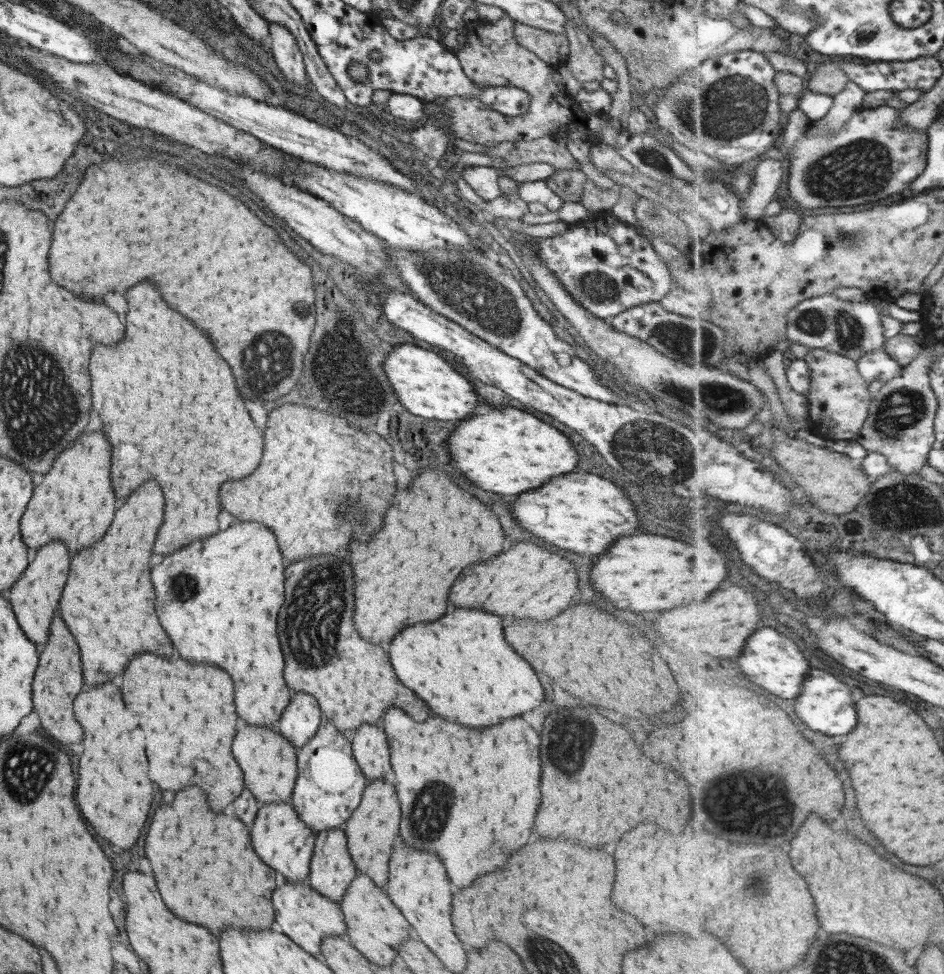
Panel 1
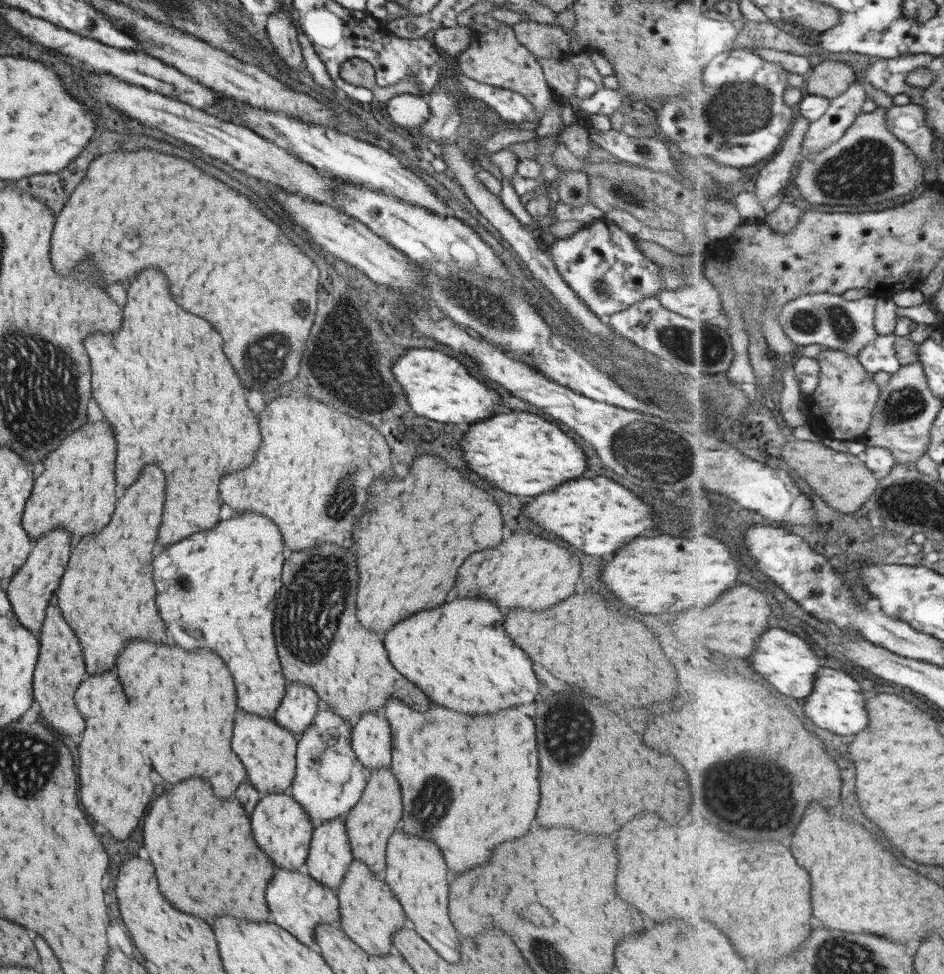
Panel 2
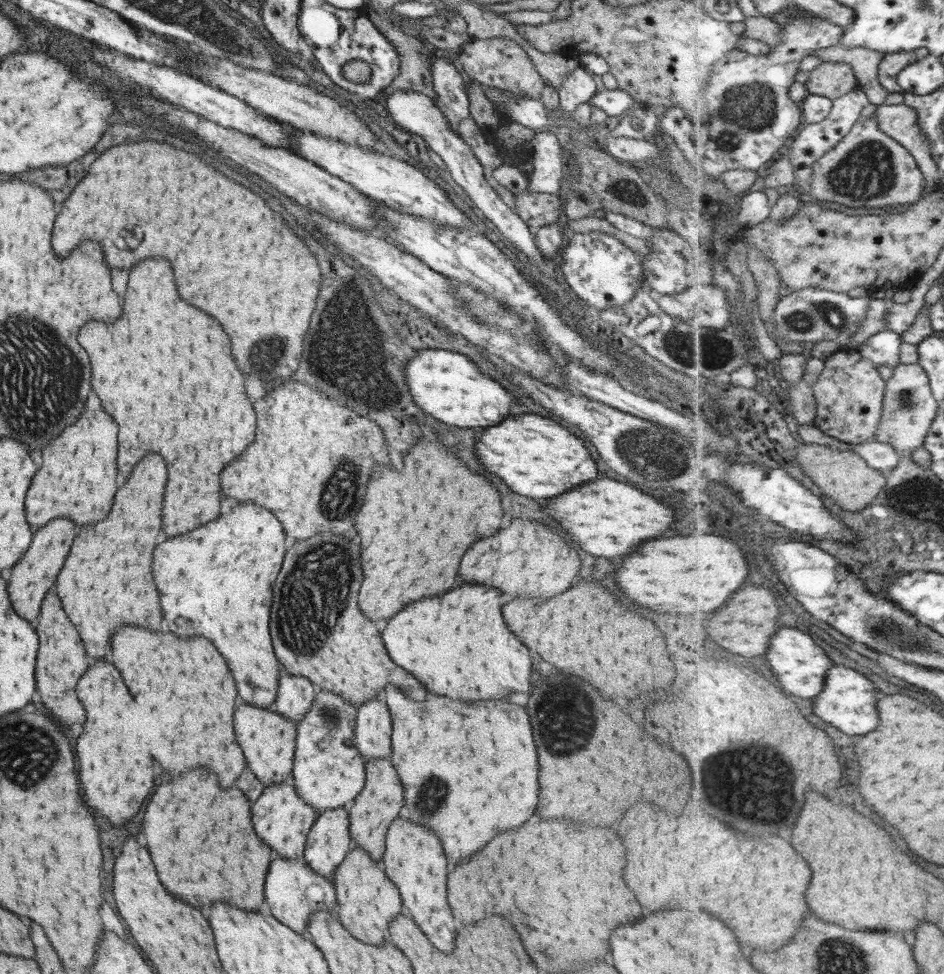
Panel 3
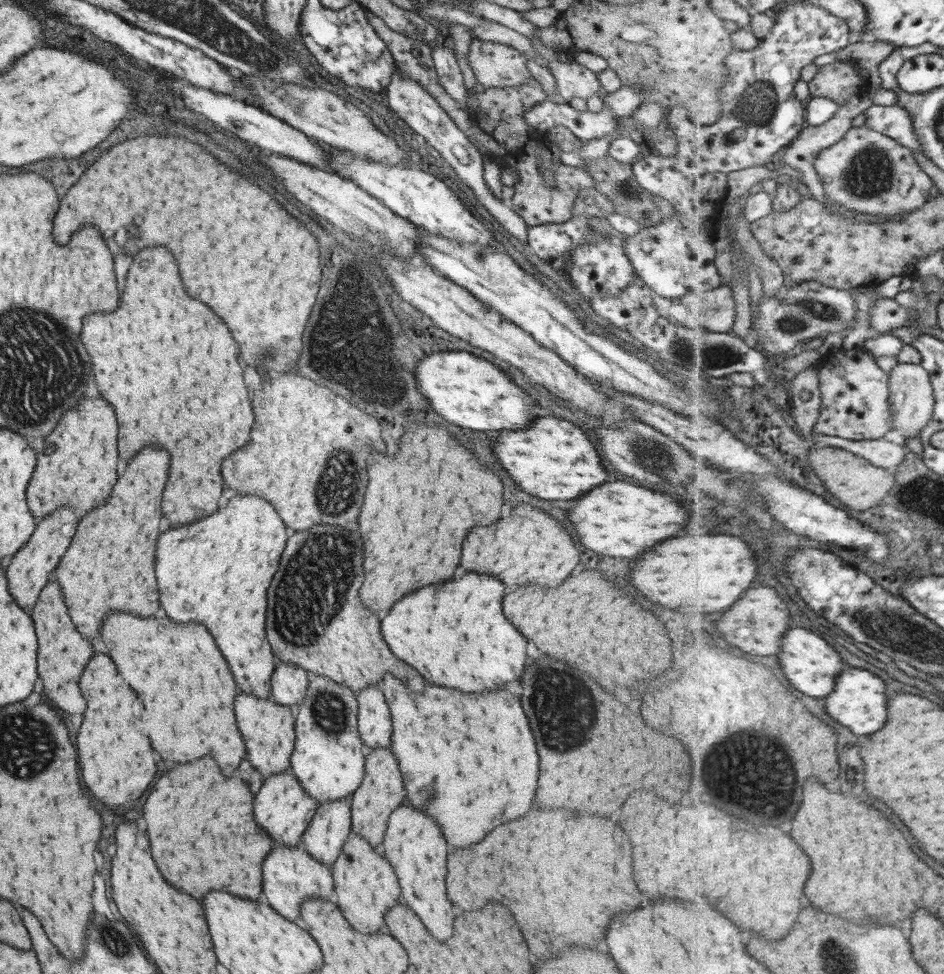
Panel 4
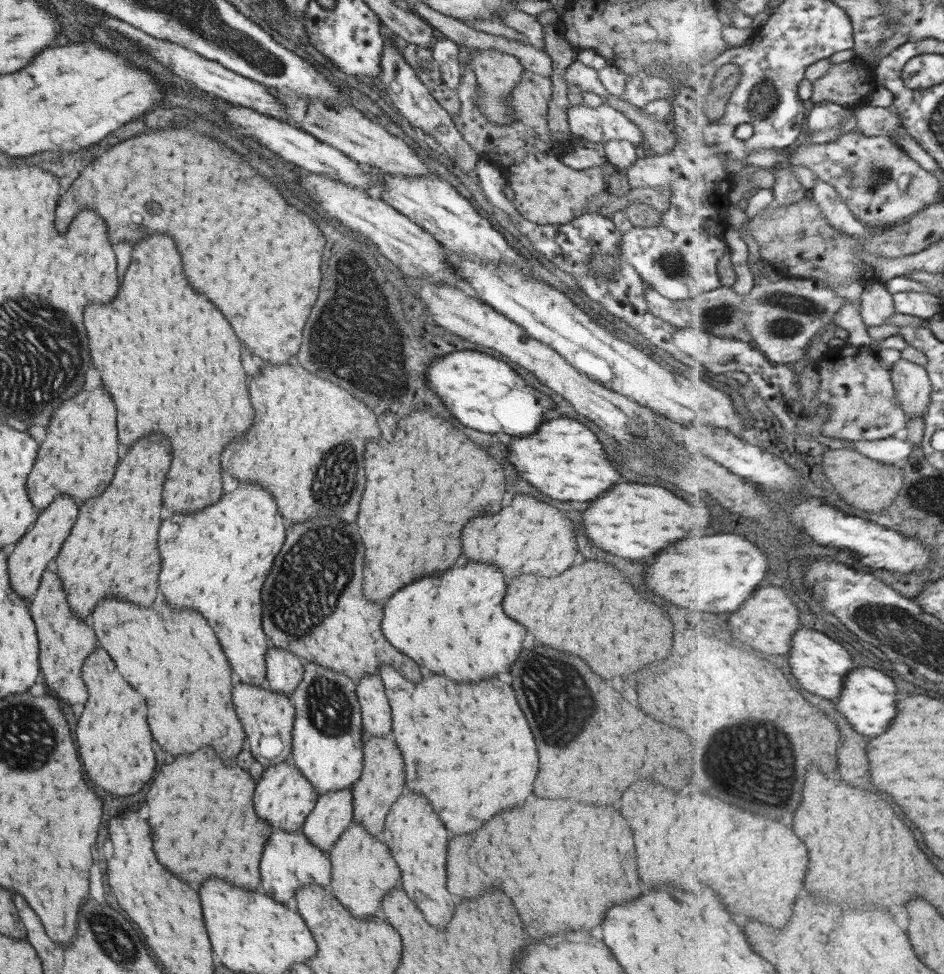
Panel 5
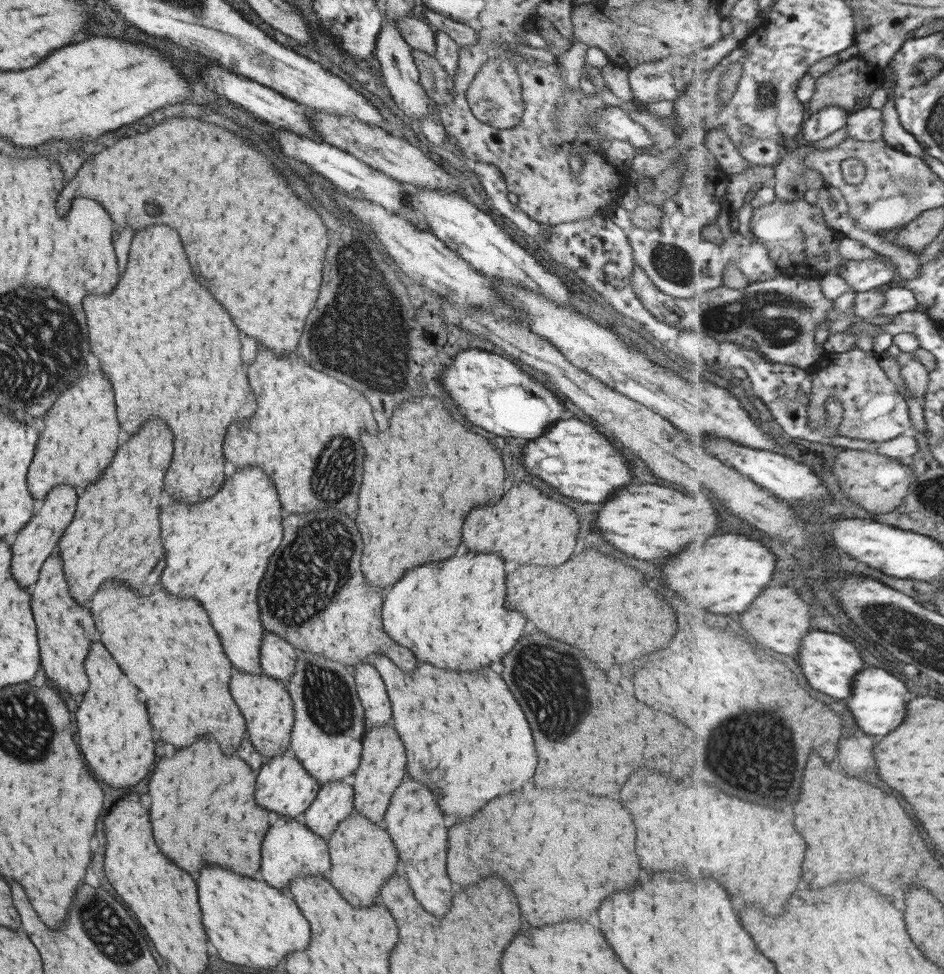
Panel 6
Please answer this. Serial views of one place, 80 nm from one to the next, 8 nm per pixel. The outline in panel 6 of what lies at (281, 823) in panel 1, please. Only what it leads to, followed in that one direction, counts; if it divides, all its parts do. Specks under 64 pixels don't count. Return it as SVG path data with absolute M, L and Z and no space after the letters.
M287 754L272 756L269 762L265 762L257 774L255 780L255 802L257 806L263 806L265 810L286 818L300 818L304 810L313 802L318 789L317 782L311 778L301 763Z

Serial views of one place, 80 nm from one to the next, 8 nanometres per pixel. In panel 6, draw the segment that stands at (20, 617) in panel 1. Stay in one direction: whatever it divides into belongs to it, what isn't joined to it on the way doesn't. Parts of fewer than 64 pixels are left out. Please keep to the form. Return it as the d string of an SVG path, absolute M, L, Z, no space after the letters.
M65 484L53 488L49 492L49 496L45 496L39 512L29 520L29 524L25 524L25 528L21 532L17 532L13 546L11 546L11 576L21 588L27 588L29 584L33 584L37 580L37 572L39 572L43 560L51 554L53 546L57 544L63 530L67 528L67 524L73 518L75 498L77 498L75 490Z

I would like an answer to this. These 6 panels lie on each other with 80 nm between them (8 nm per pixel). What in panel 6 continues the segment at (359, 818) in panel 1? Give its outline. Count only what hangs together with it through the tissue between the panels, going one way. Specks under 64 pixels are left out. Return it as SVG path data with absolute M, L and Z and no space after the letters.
M387 724L366 729L362 736L360 761L350 777L353 789L352 810L377 824L383 818L383 812L387 808L393 790L403 780L403 774L405 774L405 754L403 744L397 738L395 730Z

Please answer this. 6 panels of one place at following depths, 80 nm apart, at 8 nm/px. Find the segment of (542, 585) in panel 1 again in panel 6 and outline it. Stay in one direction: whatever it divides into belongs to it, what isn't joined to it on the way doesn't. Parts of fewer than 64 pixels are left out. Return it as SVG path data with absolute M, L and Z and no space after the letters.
M517 484L499 504L471 510L463 522L461 540L469 552L493 552L513 568L521 564L559 566L573 554L577 532L579 524L571 508L543 496L529 484Z

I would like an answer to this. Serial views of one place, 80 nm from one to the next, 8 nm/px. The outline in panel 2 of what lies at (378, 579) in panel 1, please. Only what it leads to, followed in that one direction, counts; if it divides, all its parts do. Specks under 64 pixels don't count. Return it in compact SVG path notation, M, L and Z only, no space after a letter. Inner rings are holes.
M427 454L413 460L407 480L373 484L365 516L353 528L355 560L359 566L359 624L373 632L389 630L391 624L409 614L443 604L455 584L455 572L461 562L469 554L501 542L499 510L487 502L491 498L485 492L461 478L459 472L445 468L439 458ZM437 494L445 494L445 498L437 498L437 506L433 506L433 496Z

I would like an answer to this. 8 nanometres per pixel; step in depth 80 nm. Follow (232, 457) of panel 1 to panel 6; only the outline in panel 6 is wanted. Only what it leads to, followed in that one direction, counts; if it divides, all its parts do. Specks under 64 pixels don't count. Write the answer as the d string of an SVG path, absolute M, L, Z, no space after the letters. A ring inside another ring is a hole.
M151 226L145 230L139 230L133 240L131 240L131 248L129 248L129 260L127 260L127 268L121 274L121 280L117 282L117 286L113 288L113 292L109 296L85 296L83 298L83 310L85 310L85 320L87 320L87 330L89 330L89 348L95 354L101 372L105 374L105 378L111 384L113 396L115 396L115 406L117 406L117 422L119 428L123 428L127 434L135 434L139 430L139 426L143 424L145 418L149 416L159 416L161 420L167 422L173 438L173 460L165 472L163 478L163 490L171 496L185 496L185 498L171 498L171 500L181 500L187 504L193 502L201 502L207 496L213 496L223 480L223 456L221 456L221 444L223 444L223 436L225 430L231 422L239 422L245 420L253 414L255 410L255 400L251 396L249 384L247 384L247 376L245 376L245 366L241 364L239 358L239 332L235 332L233 322L229 320L229 314L213 300L213 296L209 296L209 292L205 292L191 276L191 268L185 260L181 242L177 232L173 232L173 228L169 226ZM203 416L235 416L235 418L203 418Z

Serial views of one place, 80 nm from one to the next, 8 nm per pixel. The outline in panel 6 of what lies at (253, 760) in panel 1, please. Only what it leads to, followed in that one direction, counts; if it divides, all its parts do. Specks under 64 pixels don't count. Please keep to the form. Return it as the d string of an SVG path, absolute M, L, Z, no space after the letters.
M237 672L229 680L229 692L233 696L233 702L237 704L243 720L249 742L265 760L272 756L279 756L287 750L290 745L290 732L294 720L292 700L285 689L285 684L276 678L269 678L263 674L249 674L248 672Z

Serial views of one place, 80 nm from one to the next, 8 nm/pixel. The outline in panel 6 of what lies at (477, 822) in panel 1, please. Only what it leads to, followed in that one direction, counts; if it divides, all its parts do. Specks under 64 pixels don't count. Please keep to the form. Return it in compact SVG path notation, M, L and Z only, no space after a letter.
M376 654L372 656L370 663L379 673L387 690L393 728L405 744L407 774L427 786L427 790L437 796L437 804L441 804L441 810L447 812L451 818L473 816L495 796L519 792L521 786L533 776L537 758L525 716L503 680L489 668L475 672L449 672L433 668L429 664L417 664L411 674L403 674L386 656L383 658Z

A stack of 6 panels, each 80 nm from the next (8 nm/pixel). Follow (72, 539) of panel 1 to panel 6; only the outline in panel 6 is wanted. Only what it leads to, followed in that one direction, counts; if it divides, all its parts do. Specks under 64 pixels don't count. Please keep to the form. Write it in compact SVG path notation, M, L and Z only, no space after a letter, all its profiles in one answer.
M101 372L91 376L83 374L75 384L71 384L49 408L43 424L45 428L37 440L33 462L27 472L27 490L35 498L43 498L57 484L85 488L101 476L117 450L119 428L115 420L113 394Z

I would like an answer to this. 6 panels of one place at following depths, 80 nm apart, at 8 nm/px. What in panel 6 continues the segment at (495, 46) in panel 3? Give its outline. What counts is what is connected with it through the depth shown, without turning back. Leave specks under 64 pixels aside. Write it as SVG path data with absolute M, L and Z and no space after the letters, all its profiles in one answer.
M489 59L481 63L466 90L466 101L473 116L493 128L508 129L516 125L523 114L520 80L509 59Z

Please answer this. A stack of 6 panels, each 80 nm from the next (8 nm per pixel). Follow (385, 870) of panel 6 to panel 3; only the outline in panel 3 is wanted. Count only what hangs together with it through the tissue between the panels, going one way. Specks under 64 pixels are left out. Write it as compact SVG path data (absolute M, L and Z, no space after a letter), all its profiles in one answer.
M351 845L331 881L336 896L334 913L342 927L363 944L381 944L389 920L393 920L401 910L398 890L385 878L381 866L373 864L373 860L364 850Z

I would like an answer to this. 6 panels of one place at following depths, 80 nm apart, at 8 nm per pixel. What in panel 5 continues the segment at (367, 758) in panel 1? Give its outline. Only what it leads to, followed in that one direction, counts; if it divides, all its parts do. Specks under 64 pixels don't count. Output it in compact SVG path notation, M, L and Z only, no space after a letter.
M377 673L362 676L354 688L354 693L360 706L362 742L365 743L371 736L383 738L390 734L389 704Z

